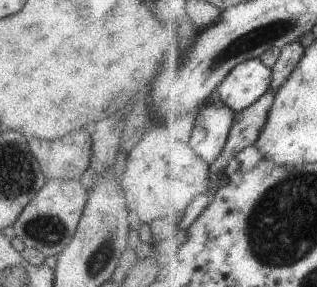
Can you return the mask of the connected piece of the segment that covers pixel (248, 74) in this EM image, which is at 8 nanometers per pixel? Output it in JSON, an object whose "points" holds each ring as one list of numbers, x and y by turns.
{"points":[[256,57,238,64,217,88,221,100,233,111,240,112,252,106,270,90,273,69]]}

